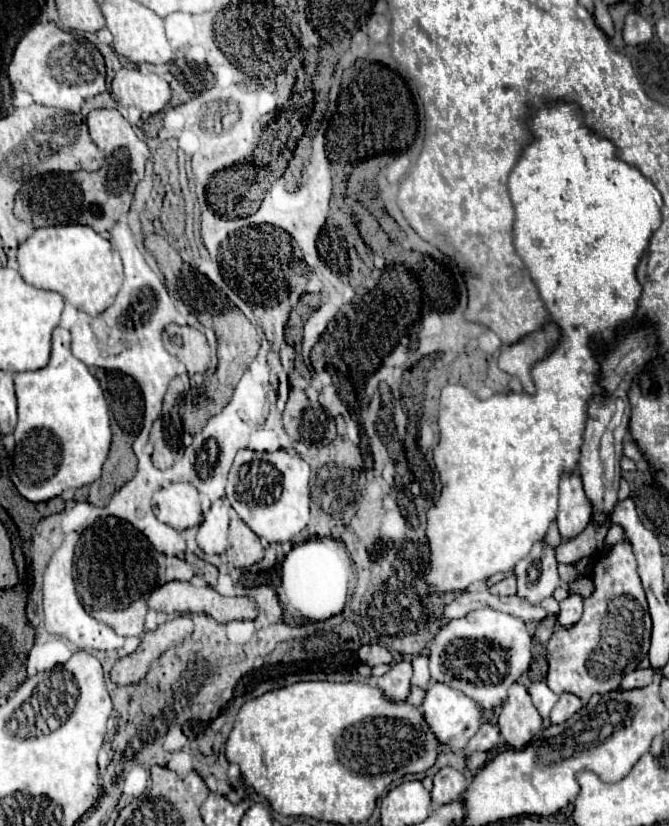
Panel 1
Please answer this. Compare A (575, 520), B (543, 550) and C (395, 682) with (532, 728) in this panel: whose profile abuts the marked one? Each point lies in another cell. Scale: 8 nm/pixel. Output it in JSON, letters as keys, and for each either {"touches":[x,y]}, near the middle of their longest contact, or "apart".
{"A":"apart","B":"apart","C":"apart"}

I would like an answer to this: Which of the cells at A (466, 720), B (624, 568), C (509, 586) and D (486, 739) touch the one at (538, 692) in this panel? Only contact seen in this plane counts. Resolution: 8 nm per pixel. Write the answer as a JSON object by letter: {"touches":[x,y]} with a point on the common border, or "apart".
{"A":"apart","B":{"touches":[550,688]},"C":"apart","D":"apart"}

